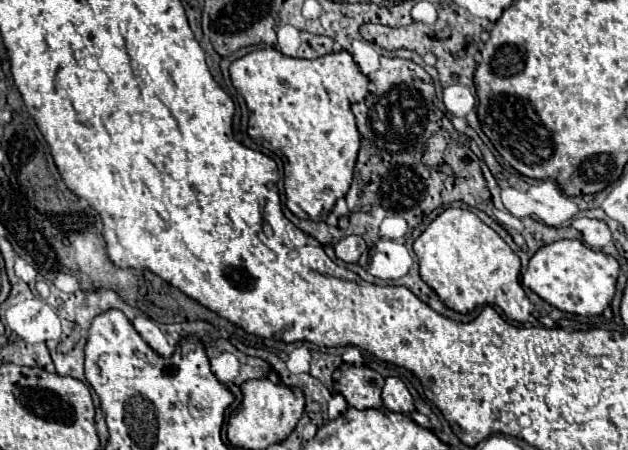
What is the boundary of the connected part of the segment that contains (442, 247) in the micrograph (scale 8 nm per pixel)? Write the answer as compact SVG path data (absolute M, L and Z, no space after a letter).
M447 208L441 212L413 242L413 250L421 266L421 278L455 312L467 314L477 306L493 304L499 306L509 320L529 320L533 304L519 282L519 256L471 210Z

